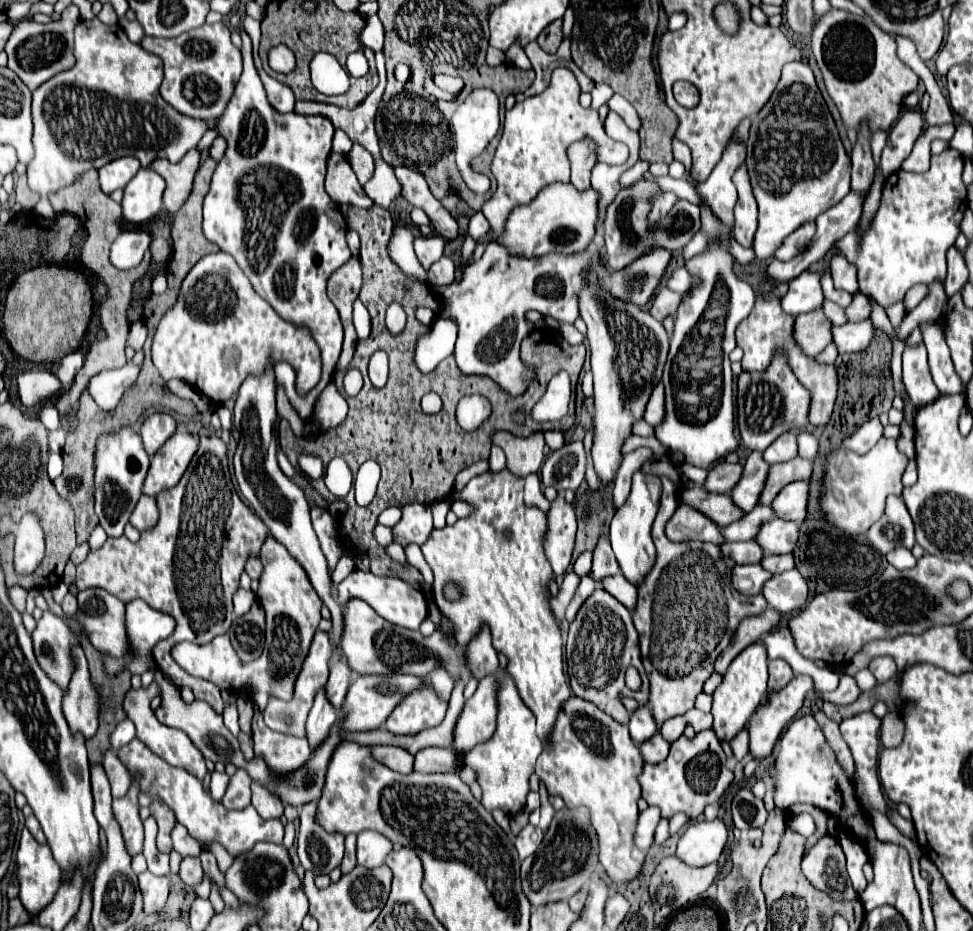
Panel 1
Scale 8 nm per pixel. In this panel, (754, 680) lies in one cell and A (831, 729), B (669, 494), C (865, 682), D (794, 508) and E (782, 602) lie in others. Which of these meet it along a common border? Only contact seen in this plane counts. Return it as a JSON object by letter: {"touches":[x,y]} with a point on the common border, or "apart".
{"A":"apart","B":{"touches":[739,653]},"C":"apart","D":"apart","E":"apart"}

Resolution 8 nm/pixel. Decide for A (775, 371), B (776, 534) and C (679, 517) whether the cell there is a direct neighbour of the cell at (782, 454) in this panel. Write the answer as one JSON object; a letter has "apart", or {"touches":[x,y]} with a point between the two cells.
{"A":{"touches":[780,435]},"B":"apart","C":"apart"}

